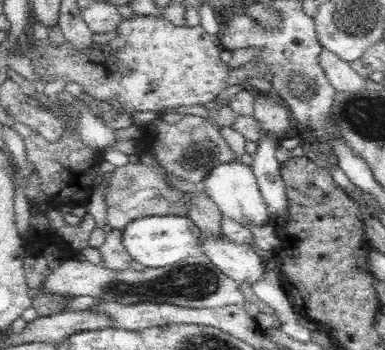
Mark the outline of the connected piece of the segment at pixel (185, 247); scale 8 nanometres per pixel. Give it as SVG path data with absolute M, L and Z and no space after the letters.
M146 216L130 222L122 229L122 245L132 260L148 268L174 265L186 256L197 254L202 232L190 218L180 216Z

